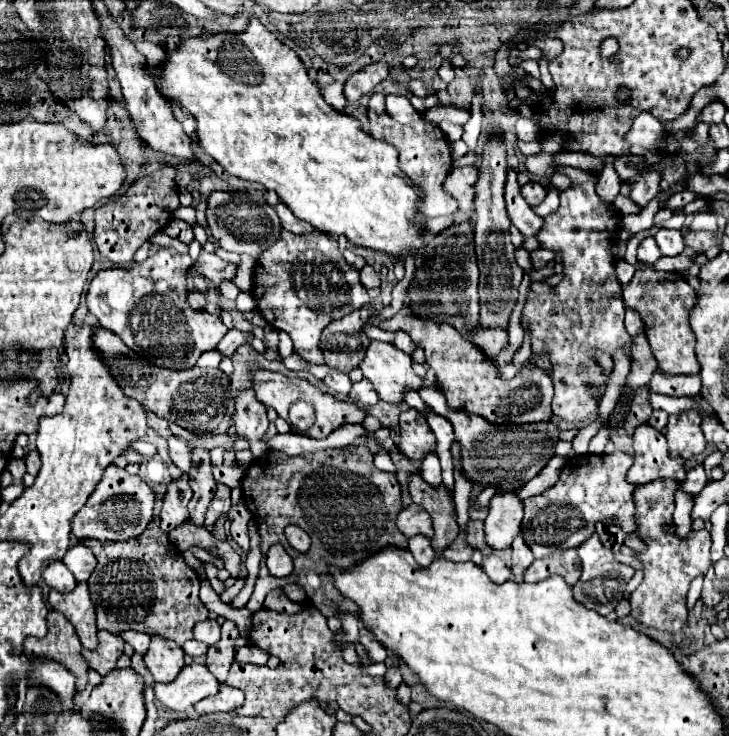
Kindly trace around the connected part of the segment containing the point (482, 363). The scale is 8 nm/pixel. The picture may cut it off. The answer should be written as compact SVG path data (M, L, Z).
M404 306L394 318L384 320L380 324L382 330L404 330L410 334L412 342L426 352L428 366L436 372L438 386L444 392L448 406L452 410L464 410L470 414L480 414L490 422L540 422L552 418L552 380L548 374L536 372L518 372L512 380L502 380L494 362L486 358L486 354L472 342L468 342L456 328L438 322L426 322L412 314L408 306Z

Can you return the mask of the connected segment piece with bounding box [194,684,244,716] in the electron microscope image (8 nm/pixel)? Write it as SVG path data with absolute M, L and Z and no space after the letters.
M222 684L220 694L214 694L214 696L200 700L194 708L202 716L202 714L212 714L212 712L230 712L230 710L240 708L242 704L244 704L244 692Z

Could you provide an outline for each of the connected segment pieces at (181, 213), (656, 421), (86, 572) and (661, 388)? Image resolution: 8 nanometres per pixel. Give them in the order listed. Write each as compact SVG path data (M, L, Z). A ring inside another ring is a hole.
M179 207L174 211L173 218L183 220L191 226L198 224L196 211L192 207Z
M652 410L650 426L654 426L656 430L664 430L666 424L668 424L668 412L664 412L664 410Z
M76 544L72 546L66 556L62 558L62 562L68 566L68 570L74 574L74 578L78 582L88 580L92 570L96 568L96 556L92 554L92 550L88 550L84 544Z
M657 370L650 380L650 390L660 392L660 394L670 394L670 396L700 396L702 384L700 384L700 376L668 376L662 371Z

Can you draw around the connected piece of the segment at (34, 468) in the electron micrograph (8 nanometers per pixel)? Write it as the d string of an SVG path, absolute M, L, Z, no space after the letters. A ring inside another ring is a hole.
M32 450L32 452L30 452L30 454L28 454L24 460L26 460L26 466L28 466L28 474L36 476L36 474L38 474L38 470L40 470L40 466L42 466L38 450Z

